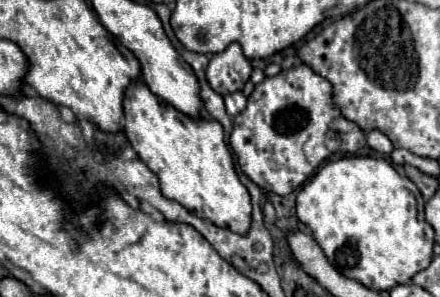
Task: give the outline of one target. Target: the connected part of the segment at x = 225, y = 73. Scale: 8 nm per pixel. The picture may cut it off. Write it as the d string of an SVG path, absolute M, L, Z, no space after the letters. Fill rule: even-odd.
M231 43L225 51L213 55L205 73L211 89L223 97L241 91L249 75L251 75L251 63L243 55L241 45L237 43Z

